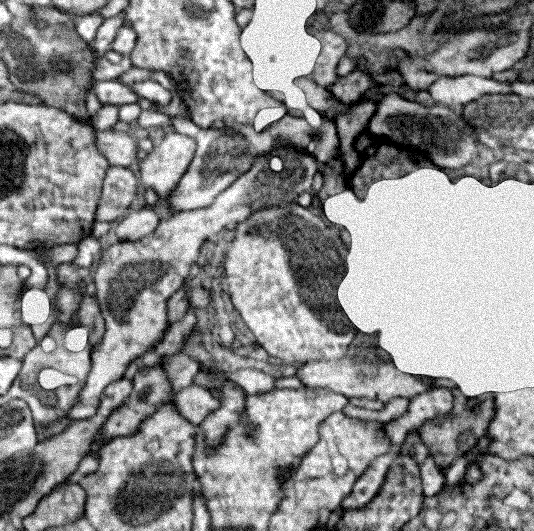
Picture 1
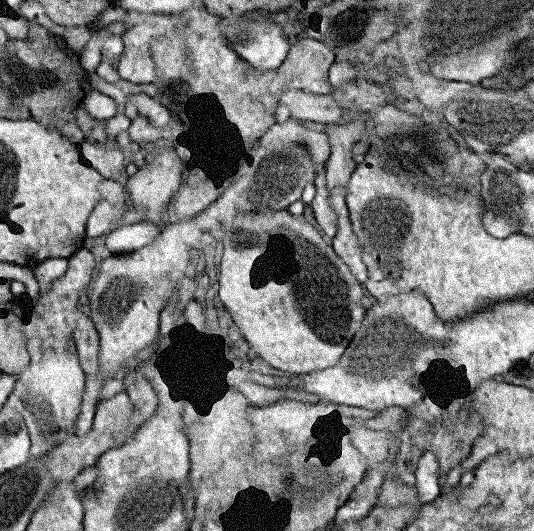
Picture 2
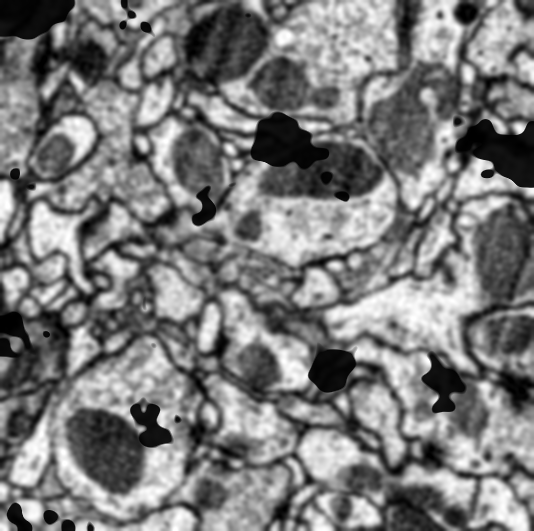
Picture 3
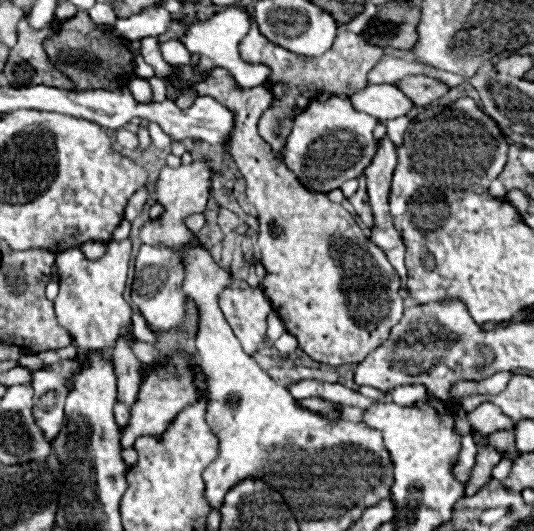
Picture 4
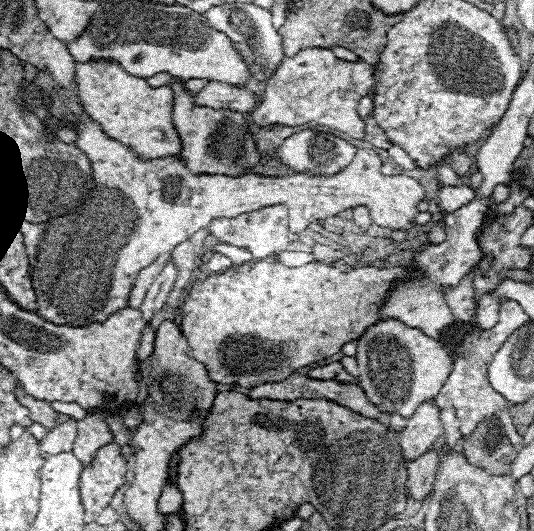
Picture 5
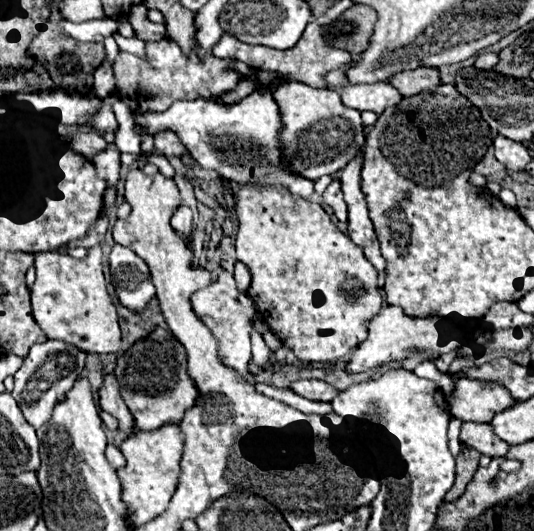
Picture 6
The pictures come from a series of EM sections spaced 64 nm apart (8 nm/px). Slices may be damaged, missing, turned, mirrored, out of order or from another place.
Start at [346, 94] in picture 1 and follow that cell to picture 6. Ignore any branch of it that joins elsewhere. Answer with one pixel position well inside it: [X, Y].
[422, 79]

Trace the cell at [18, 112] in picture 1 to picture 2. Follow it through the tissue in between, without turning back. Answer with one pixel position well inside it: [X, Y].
[16, 192]

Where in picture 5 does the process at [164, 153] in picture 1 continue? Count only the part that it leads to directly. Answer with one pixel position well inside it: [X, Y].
[82, 266]

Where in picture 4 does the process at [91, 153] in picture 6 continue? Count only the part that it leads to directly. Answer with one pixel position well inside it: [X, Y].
[129, 140]

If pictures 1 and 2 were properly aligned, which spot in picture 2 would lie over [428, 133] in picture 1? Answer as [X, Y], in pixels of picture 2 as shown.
[418, 141]

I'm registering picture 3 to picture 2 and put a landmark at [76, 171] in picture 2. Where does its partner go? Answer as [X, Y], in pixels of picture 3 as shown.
[127, 359]

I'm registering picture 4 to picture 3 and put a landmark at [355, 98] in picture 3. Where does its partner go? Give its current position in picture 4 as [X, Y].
[436, 288]

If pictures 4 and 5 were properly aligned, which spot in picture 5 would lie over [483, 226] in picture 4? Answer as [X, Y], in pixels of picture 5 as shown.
[276, 482]

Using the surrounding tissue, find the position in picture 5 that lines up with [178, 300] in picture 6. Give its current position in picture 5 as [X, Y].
[285, 191]

